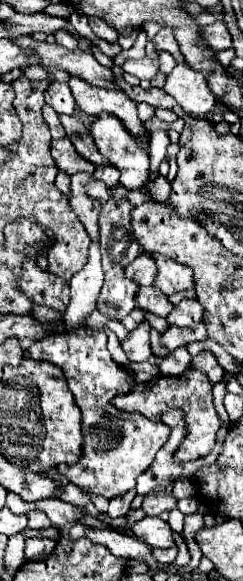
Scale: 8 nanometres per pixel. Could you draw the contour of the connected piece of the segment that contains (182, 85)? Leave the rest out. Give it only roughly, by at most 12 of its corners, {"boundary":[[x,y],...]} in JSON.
{"boundary":[[188,65],[172,69],[164,91],[190,115],[206,115],[216,97]]}

